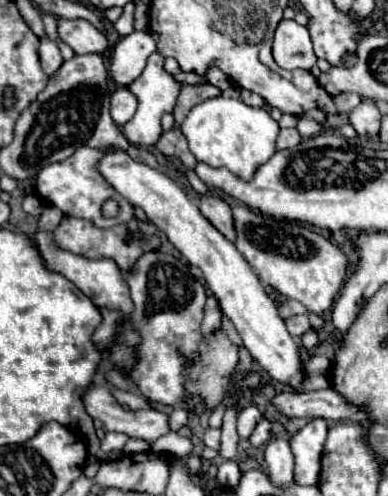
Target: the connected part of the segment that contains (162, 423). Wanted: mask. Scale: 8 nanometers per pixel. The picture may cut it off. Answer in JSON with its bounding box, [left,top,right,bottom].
[83,386,169,442]

